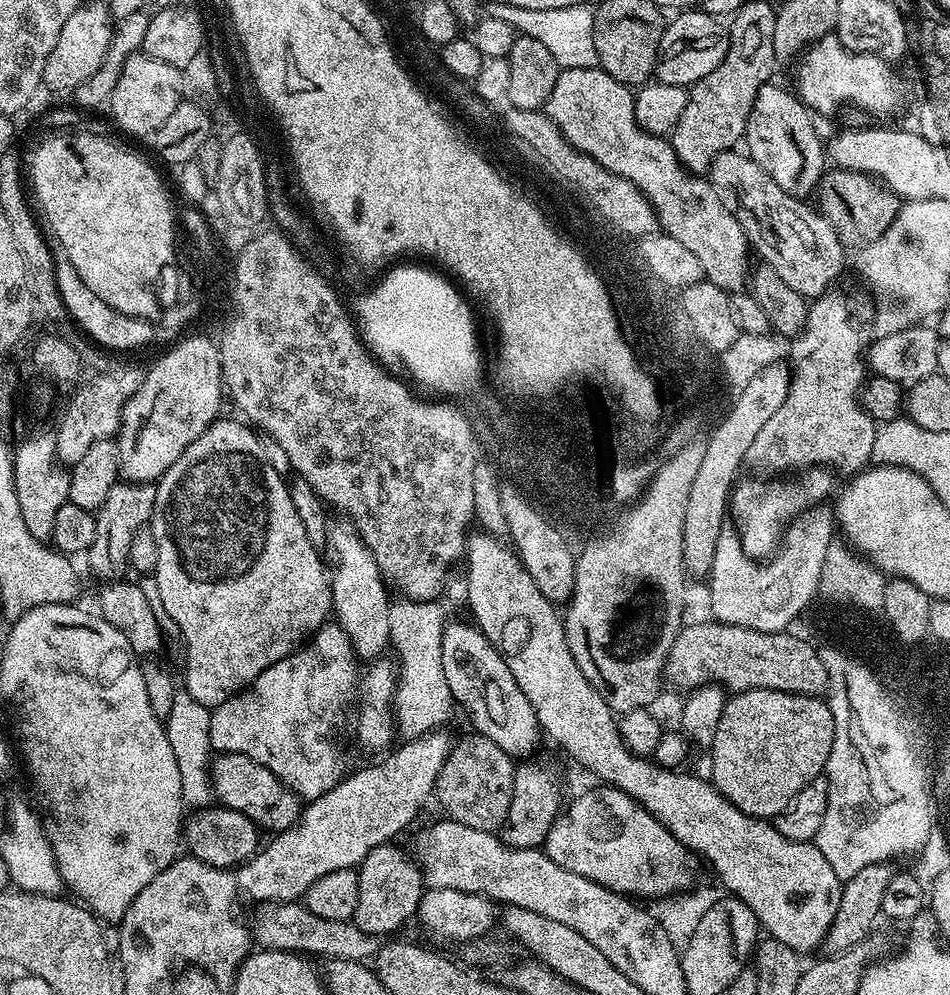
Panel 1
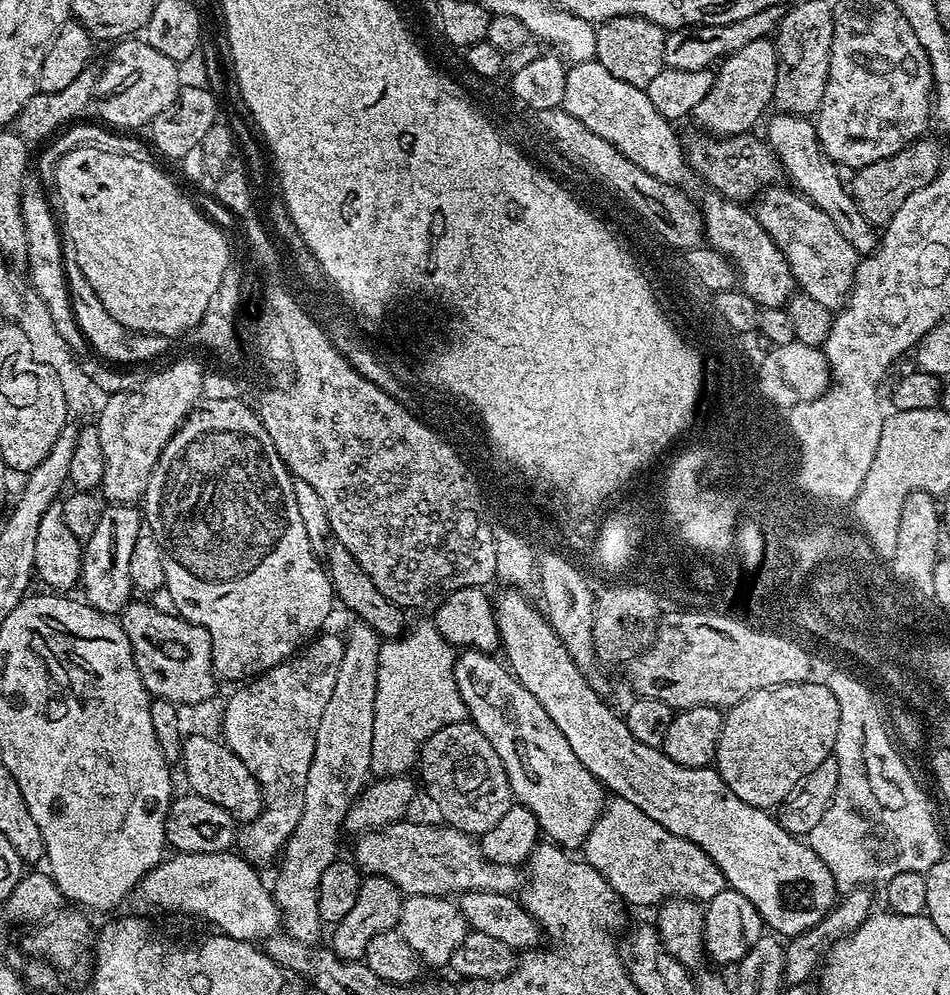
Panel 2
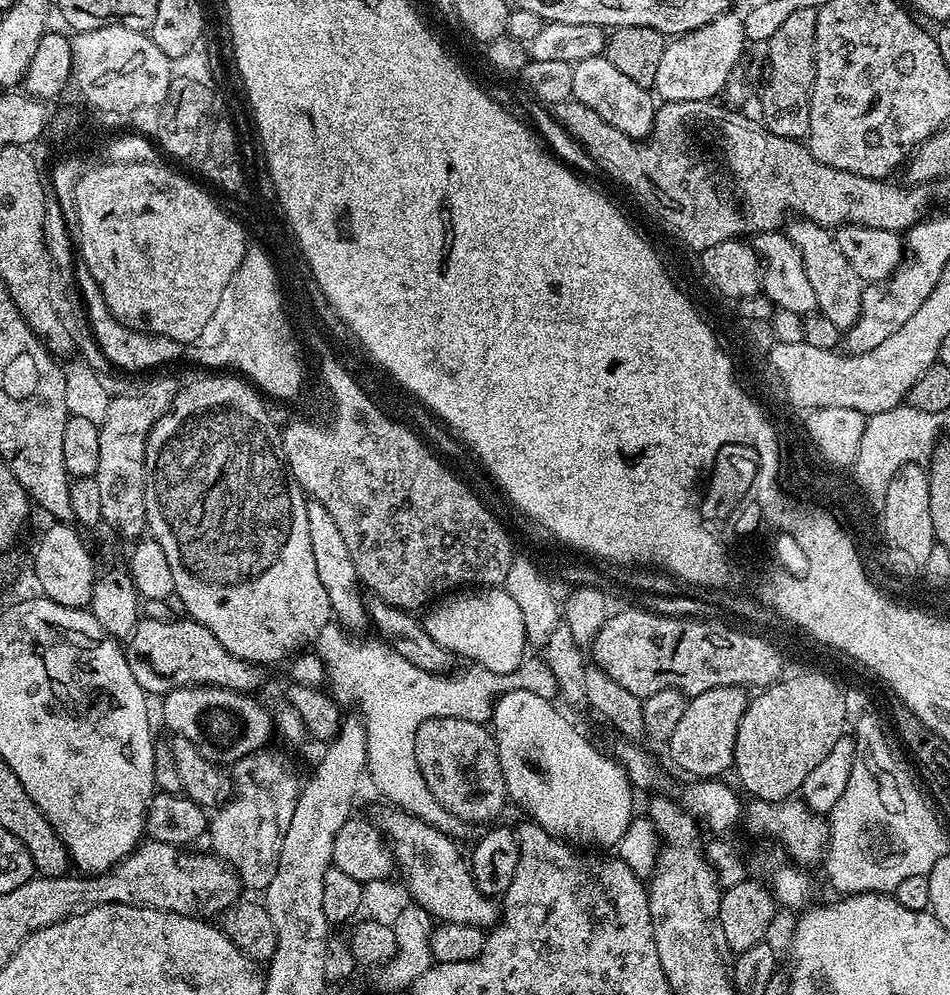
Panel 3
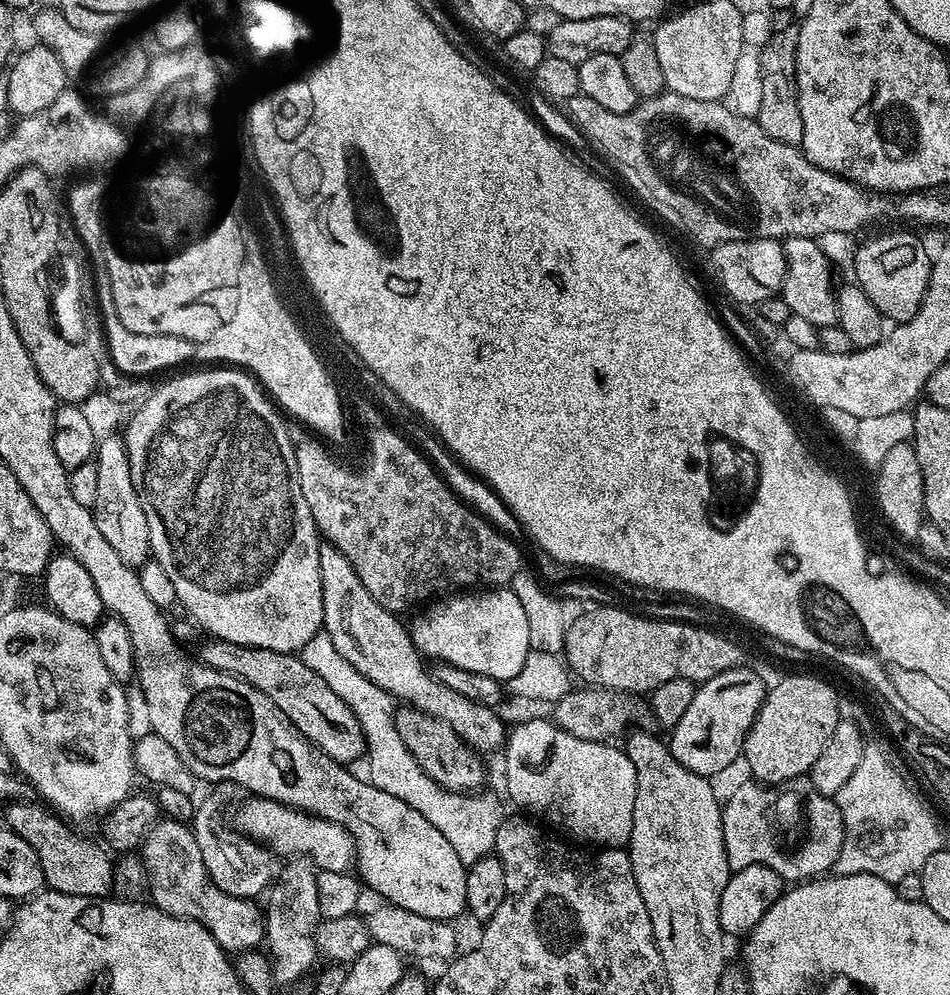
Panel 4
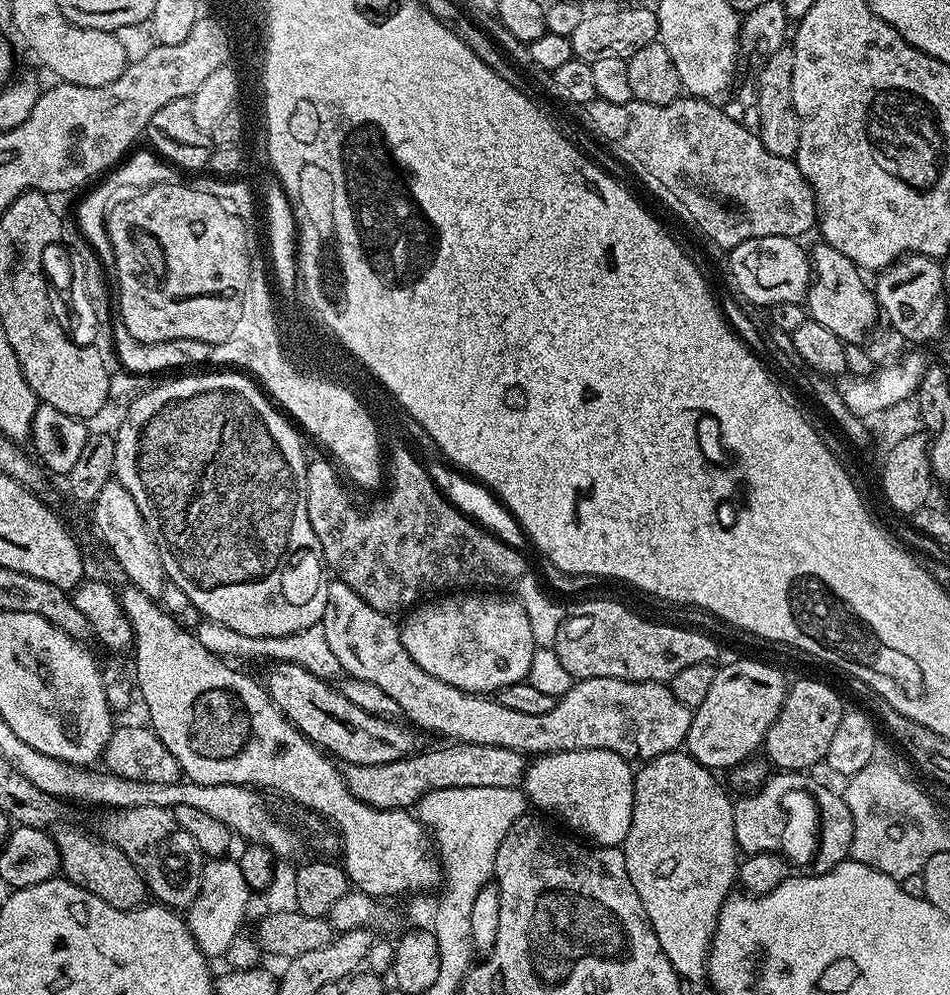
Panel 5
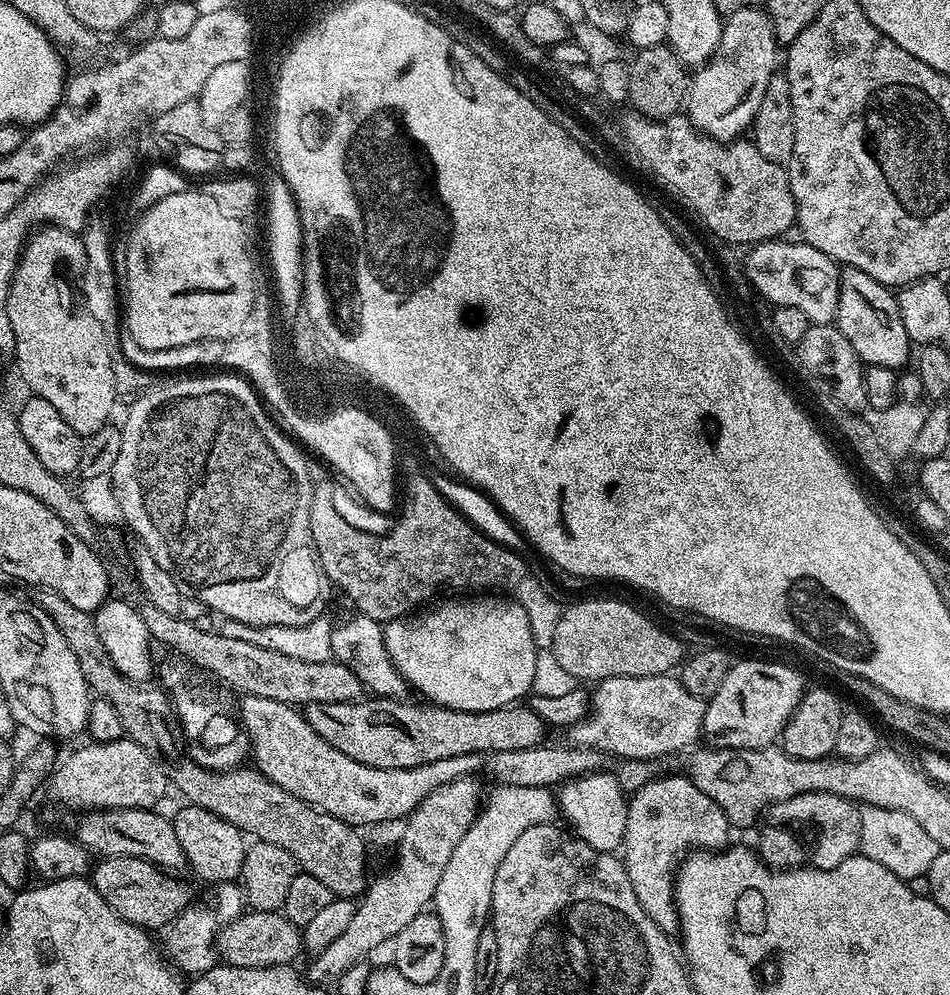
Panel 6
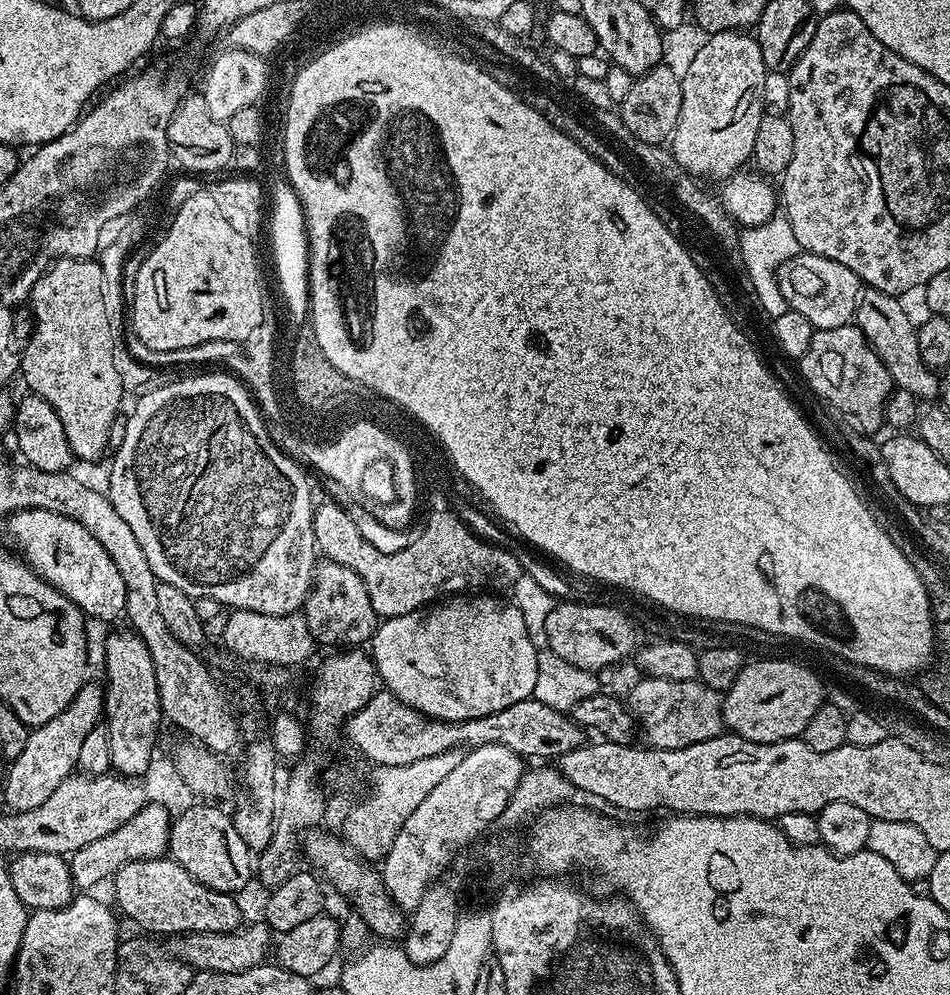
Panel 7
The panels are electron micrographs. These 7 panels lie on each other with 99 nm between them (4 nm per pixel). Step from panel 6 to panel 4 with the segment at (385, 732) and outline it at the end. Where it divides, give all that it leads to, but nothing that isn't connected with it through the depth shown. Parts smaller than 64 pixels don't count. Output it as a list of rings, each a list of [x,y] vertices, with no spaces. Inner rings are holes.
[[[215,638],[207,642],[209,644],[199,645],[201,648],[198,659],[201,664],[230,674],[262,690],[262,694],[266,694],[266,698],[270,698],[270,702],[274,702],[274,706],[278,706],[278,710],[282,710],[282,714],[290,718],[293,726],[315,748],[345,766],[352,766],[359,756],[361,759],[365,755],[362,726],[354,710],[350,710],[350,706],[346,706],[346,702],[342,702],[342,698],[338,698],[338,694],[334,694],[334,690],[330,690],[330,686],[326,686],[326,682],[322,682],[322,678],[318,678],[318,674],[314,674],[314,670],[310,670],[310,666],[306,666],[299,655],[247,648]]]

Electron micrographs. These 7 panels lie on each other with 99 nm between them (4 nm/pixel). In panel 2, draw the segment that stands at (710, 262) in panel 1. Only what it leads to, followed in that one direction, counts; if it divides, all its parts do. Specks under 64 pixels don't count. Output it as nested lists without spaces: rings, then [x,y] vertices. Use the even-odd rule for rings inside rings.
[[[595,59],[581,64],[572,64],[566,74],[566,94],[564,109],[582,126],[594,130],[594,134],[606,138],[610,146],[614,146],[634,166],[646,170],[646,174],[654,174],[654,178],[663,184],[684,186],[692,176],[692,168],[684,157],[684,148],[676,137],[673,121],[666,119],[658,110],[654,110],[654,102],[650,102],[647,91],[638,86],[630,86],[630,82],[622,82],[622,78],[614,78],[606,66]],[[708,190],[698,200],[704,222],[703,239],[707,247],[718,250],[732,261],[739,291],[746,293],[760,308],[784,308],[792,293],[797,291],[797,282],[774,238],[770,238],[770,234],[762,230],[762,222],[758,222],[758,218],[744,207],[743,203],[730,200],[715,190]]]

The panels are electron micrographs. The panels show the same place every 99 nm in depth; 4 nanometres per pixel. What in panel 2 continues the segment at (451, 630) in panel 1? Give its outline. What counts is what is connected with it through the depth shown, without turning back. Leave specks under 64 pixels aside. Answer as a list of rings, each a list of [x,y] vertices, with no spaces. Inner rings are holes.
[[[463,649],[456,657],[455,682],[459,693],[462,694],[464,705],[468,708],[469,719],[490,739],[491,746],[497,751],[506,768],[507,780],[510,782],[515,801],[531,810],[538,818],[541,833],[567,851],[581,849],[594,822],[603,811],[606,790],[578,760],[570,742],[562,735],[562,730],[554,724],[534,694],[522,686],[503,661],[498,658],[497,661],[496,658],[491,653],[476,649]]]

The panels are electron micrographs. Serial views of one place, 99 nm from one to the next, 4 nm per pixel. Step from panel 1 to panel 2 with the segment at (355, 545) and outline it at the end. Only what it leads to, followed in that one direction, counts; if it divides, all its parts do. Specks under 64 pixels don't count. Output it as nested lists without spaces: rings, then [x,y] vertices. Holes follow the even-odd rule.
[[[354,624],[348,636],[343,637],[342,666],[338,666],[334,694],[330,694],[330,702],[326,702],[326,710],[322,710],[322,718],[318,718],[314,762],[310,762],[310,774],[306,774],[302,818],[298,818],[298,826],[284,846],[276,888],[271,889],[280,907],[283,931],[303,944],[321,943],[318,882],[322,882],[326,866],[337,860],[346,814],[373,775],[374,698],[378,690],[378,654],[382,638],[370,625]]]

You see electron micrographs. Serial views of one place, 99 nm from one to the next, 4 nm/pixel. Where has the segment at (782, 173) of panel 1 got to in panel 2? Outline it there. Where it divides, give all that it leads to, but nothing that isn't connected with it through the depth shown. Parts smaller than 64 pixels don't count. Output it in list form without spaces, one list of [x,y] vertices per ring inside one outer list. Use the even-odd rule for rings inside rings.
[[[775,113],[767,126],[765,141],[772,152],[777,156],[781,169],[786,170],[793,187],[801,195],[807,197],[812,204],[833,222],[834,226],[841,231],[842,236],[850,246],[854,246],[858,254],[872,252],[878,243],[878,234],[875,227],[867,218],[857,210],[852,201],[852,196],[840,180],[840,170],[832,163],[824,151],[821,150],[820,140],[817,138],[815,125],[803,116],[794,116],[788,113]]]

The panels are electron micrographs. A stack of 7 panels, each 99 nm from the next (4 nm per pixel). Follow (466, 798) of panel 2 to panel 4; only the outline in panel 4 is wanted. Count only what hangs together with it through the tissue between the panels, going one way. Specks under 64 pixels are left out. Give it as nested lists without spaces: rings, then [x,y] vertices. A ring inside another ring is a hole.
[[[400,706],[394,712],[394,726],[398,730],[398,738],[402,738],[406,750],[410,750],[410,754],[416,759],[418,766],[422,766],[425,774],[434,778],[434,782],[438,782],[438,786],[442,786],[447,792],[467,792],[469,794],[485,787],[484,764],[480,761],[483,760],[481,753],[469,746],[462,738],[458,738],[458,734],[454,734],[454,730],[450,730],[450,726],[446,726],[446,722],[417,708]]]

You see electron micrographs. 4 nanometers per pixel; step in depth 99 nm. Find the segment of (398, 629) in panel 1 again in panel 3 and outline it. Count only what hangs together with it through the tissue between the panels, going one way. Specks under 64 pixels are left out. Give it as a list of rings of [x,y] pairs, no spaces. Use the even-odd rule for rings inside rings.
[[[329,622],[326,626],[322,626],[322,630],[314,642],[314,652],[326,665],[326,680],[329,685],[332,683],[331,695],[341,705],[356,704],[355,711],[364,721],[366,762],[368,763],[367,779],[372,779],[373,786],[392,803],[389,805],[393,809],[409,812],[412,816],[418,816],[427,822],[431,828],[438,828],[447,836],[460,838],[460,835],[466,831],[464,821],[454,814],[450,814],[440,805],[438,798],[434,798],[434,794],[430,794],[430,786],[426,786],[426,778],[422,778],[422,770],[418,770],[416,765],[414,738],[418,726],[430,718],[442,718],[443,716],[481,722],[491,721],[496,701],[500,696],[510,691],[530,691],[551,701],[557,695],[557,686],[550,666],[543,658],[537,658],[537,660],[528,658],[512,672],[491,672],[479,666],[472,666],[469,667],[470,670],[465,676],[456,676],[457,674],[439,676],[438,674],[430,674],[426,670],[418,670],[418,666],[410,666],[410,662],[406,662],[406,658],[402,658],[402,654],[398,654],[392,648],[375,639],[372,639],[373,641],[364,640],[361,644],[355,644],[351,639],[355,640],[351,635],[341,631],[335,623]]]

